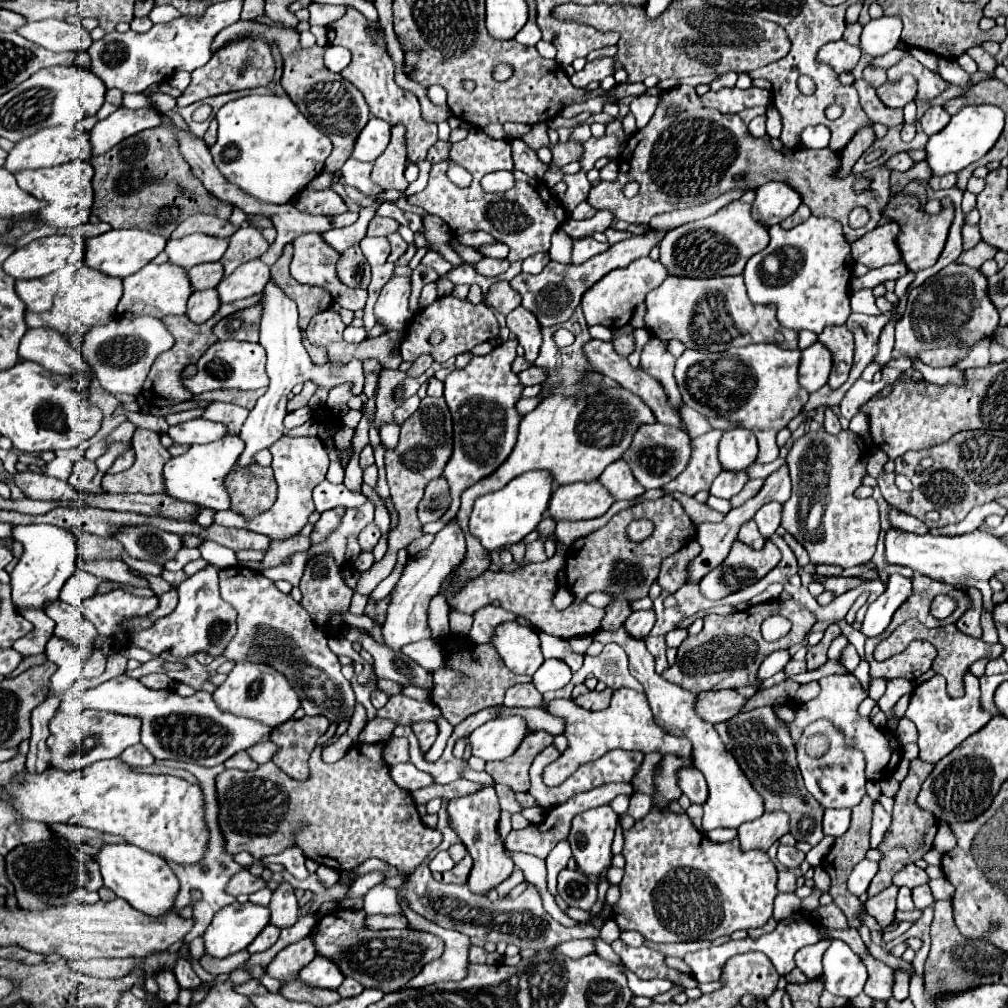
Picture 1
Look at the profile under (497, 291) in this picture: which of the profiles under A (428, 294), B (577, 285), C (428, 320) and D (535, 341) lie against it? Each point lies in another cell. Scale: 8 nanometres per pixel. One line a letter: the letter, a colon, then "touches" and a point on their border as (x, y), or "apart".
A: apart
B: touches (516, 291)
C: touches (489, 306)
D: touches (512, 310)

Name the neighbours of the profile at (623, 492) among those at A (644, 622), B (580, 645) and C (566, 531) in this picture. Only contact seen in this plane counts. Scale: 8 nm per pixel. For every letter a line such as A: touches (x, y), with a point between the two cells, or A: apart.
A: apart
B: apart
C: touches (627, 499)

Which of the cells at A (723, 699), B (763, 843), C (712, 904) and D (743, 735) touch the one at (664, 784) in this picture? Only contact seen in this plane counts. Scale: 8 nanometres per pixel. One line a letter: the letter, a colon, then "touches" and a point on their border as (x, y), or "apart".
A: apart
B: apart
C: touches (659, 807)
D: apart

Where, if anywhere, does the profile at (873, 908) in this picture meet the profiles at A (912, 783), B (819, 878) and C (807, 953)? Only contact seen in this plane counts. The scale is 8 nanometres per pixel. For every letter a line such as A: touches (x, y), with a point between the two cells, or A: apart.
A: touches (881, 890)
B: apart
C: apart

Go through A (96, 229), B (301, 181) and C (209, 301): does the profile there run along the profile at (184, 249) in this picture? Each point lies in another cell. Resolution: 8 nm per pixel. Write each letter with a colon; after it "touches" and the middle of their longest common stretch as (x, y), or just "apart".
A: apart
B: apart
C: apart

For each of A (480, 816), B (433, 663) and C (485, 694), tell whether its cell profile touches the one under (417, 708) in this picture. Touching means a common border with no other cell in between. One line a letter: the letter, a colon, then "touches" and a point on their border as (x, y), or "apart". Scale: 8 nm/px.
A: apart
B: apart
C: touches (436, 705)

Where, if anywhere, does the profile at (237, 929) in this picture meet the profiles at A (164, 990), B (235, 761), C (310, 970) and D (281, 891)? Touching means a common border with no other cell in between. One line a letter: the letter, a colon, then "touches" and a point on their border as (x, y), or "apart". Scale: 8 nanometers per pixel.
A: apart
B: apart
C: apart
D: touches (270, 913)

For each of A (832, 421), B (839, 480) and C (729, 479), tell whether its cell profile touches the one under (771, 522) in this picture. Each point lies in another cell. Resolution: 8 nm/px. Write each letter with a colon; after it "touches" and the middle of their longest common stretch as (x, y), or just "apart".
A: apart
B: touches (780, 514)
C: apart

